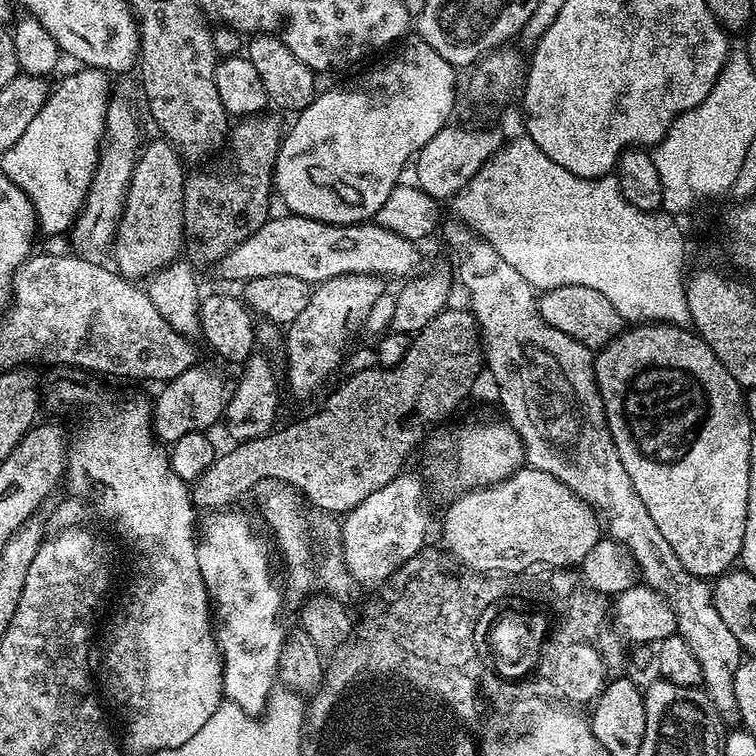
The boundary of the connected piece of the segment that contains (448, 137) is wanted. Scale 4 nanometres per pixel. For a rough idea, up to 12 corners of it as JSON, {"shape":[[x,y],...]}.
{"shape":[[449,124],[420,148],[417,186],[451,199],[504,147],[496,128]]}

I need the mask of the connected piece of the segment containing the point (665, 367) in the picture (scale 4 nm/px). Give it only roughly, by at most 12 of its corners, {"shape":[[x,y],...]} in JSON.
{"shape":[[701,336],[594,356],[654,526],[701,578],[740,560],[754,422]]}

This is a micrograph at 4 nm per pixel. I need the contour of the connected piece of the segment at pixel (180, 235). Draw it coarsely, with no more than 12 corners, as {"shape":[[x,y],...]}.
{"shape":[[163,138],[137,155],[114,245],[151,278],[186,244],[184,167]]}

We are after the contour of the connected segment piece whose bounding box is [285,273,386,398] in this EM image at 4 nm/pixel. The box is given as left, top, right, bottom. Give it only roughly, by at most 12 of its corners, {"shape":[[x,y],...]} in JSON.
{"shape":[[385,281],[317,283],[287,325],[286,380],[306,398],[342,368]]}

